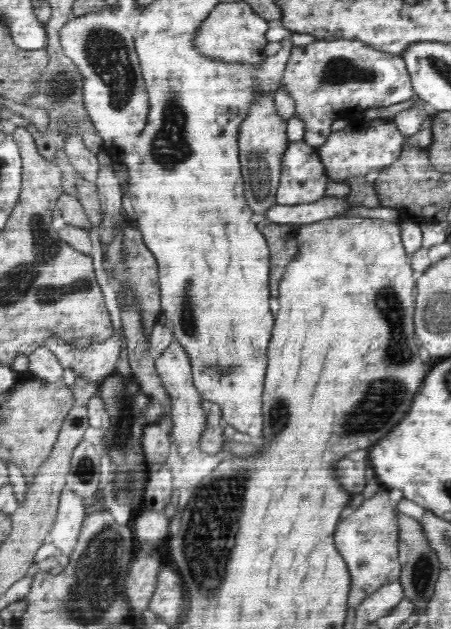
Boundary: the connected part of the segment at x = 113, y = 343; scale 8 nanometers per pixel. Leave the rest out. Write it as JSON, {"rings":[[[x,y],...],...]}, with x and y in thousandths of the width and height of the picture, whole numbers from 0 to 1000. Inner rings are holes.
{"rings":[[[253,528],[233,544],[208,550],[166,553],[124,534],[109,534],[100,550],[129,569],[135,582],[162,588],[171,601],[188,603],[193,609],[231,607],[253,587],[273,550],[275,529]]]}

